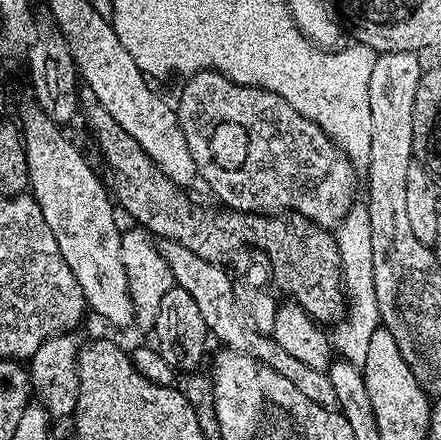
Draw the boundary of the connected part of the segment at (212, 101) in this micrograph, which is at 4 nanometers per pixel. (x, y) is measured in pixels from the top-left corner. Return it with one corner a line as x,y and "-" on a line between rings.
199,70
198,73
190,75
186,79
183,91
179,94
177,101
177,113
181,132
185,132
185,144
189,144
189,152
193,156
193,164
198,177
207,181
207,186
220,198
224,207
239,210
242,214
266,214
268,216
278,215
280,212
290,212
299,214
303,218
308,218
311,222
316,222
318,226
334,228
343,221
343,217
351,211
351,207
356,205
355,189
360,189
361,178
357,175
357,167
348,160
343,151
336,146
335,142
328,134
319,127
313,120
301,116
301,112
294,110
281,96
271,94
267,90
259,90
255,86
238,86
236,82
228,80
224,74
218,74
216,70

